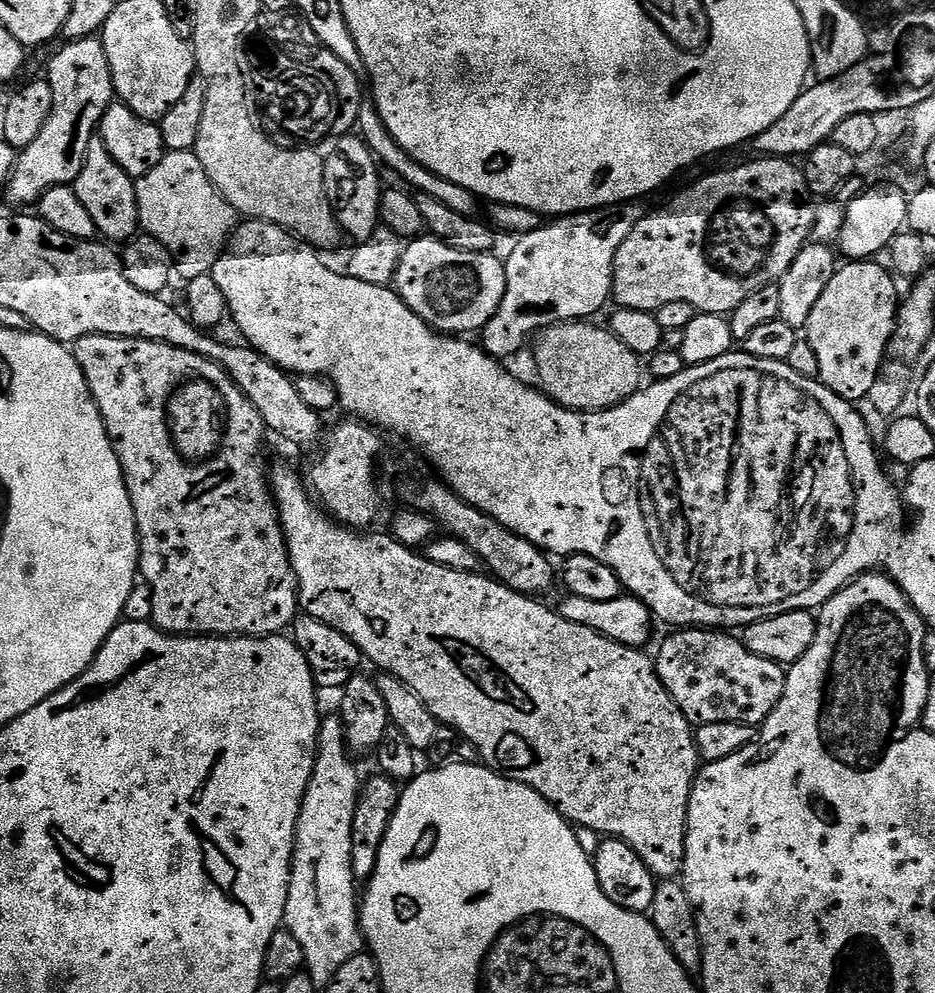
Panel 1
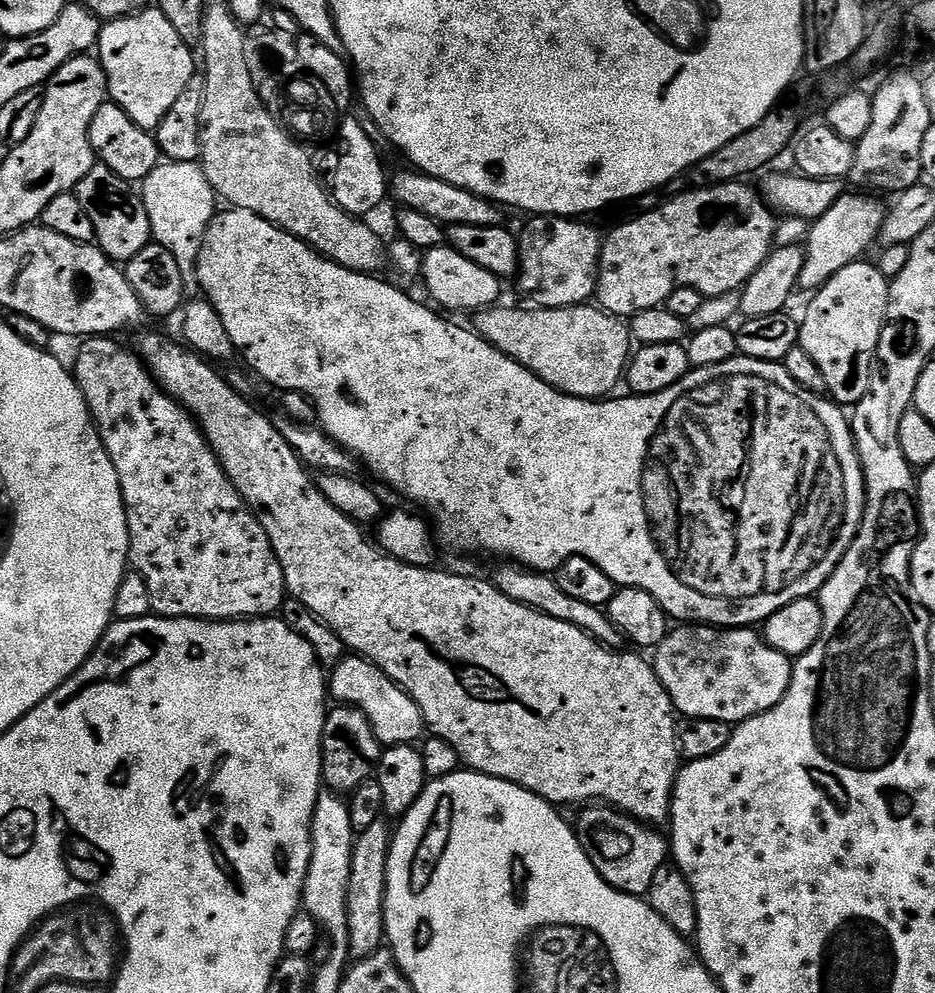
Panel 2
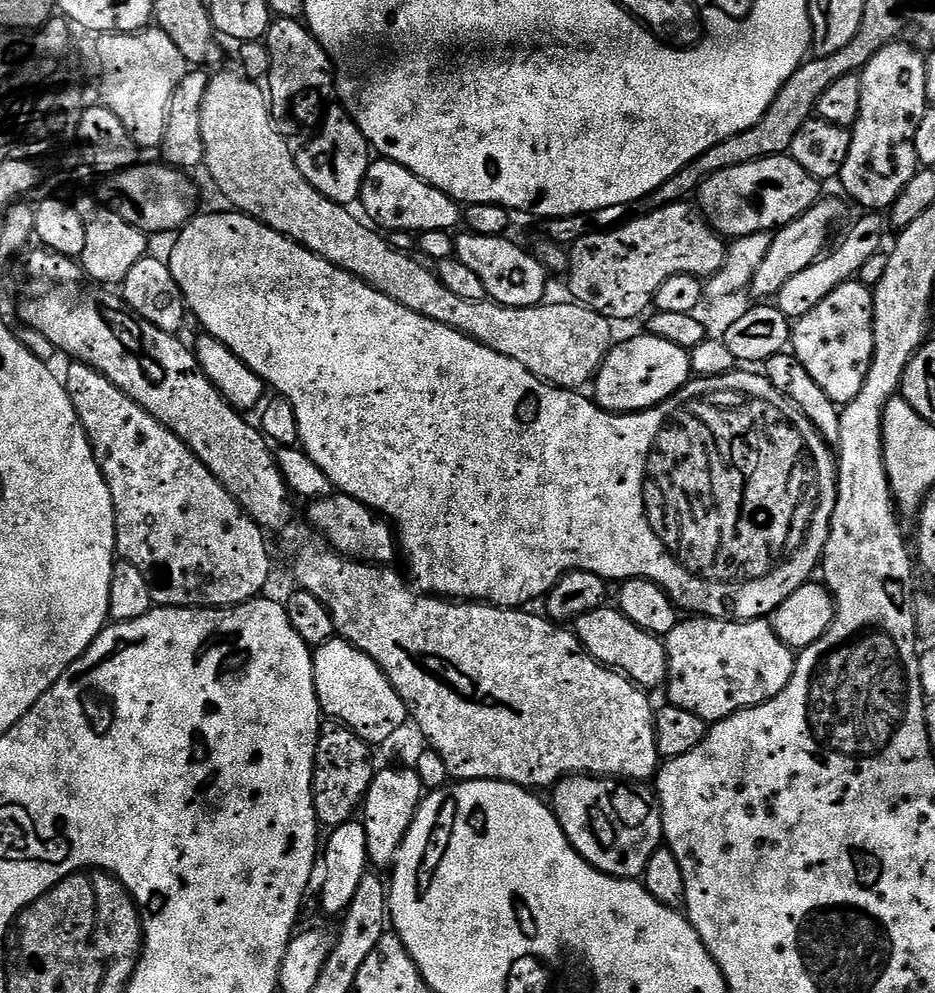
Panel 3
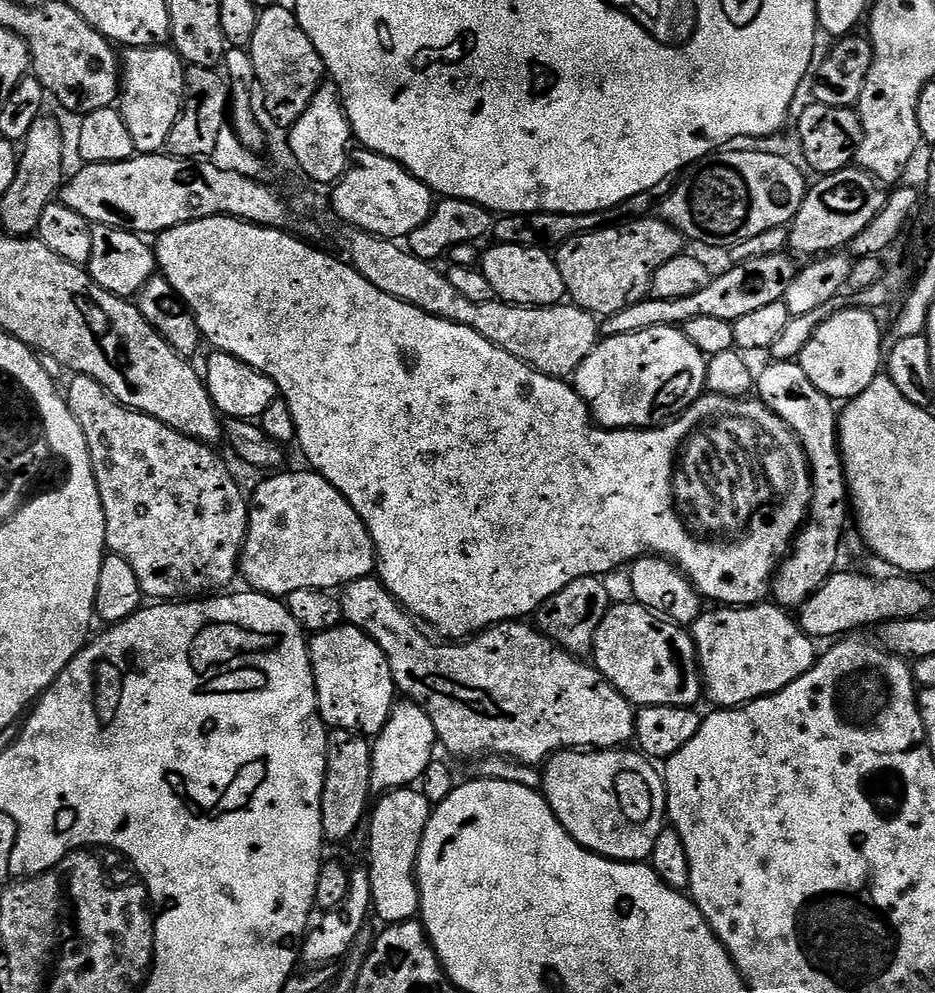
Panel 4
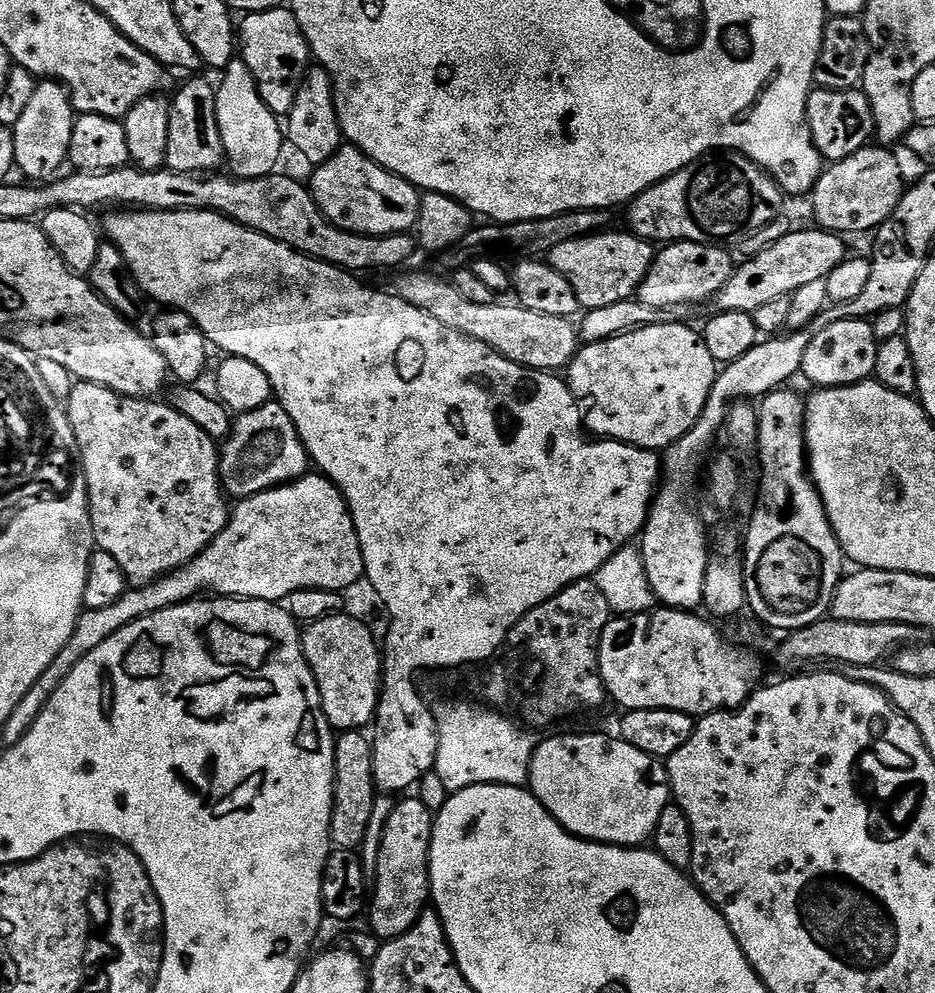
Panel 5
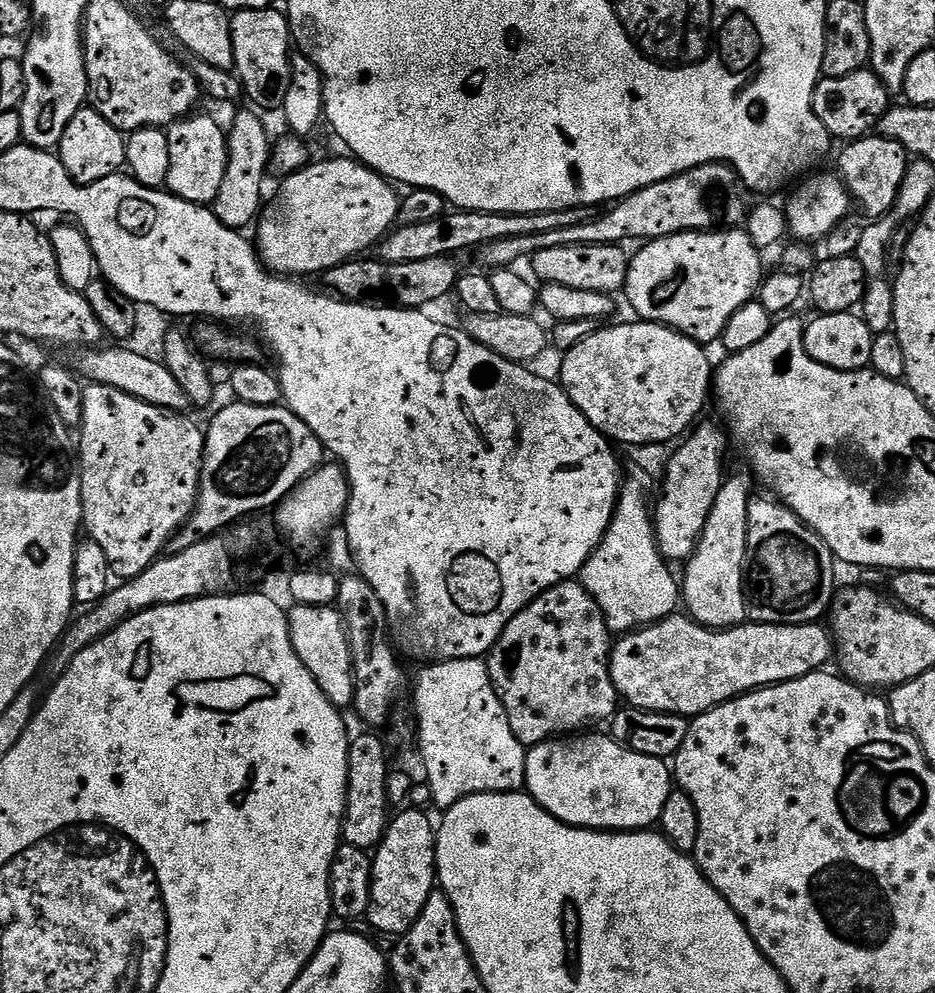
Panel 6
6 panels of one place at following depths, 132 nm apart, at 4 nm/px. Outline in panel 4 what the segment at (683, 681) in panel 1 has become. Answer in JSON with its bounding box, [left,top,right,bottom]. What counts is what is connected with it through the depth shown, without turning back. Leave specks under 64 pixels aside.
[690,602,817,709]

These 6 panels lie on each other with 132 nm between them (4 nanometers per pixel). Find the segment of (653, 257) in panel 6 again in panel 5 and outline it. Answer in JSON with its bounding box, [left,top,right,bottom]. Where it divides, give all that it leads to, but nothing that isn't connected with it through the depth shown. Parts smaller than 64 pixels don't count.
[638,240,734,308]

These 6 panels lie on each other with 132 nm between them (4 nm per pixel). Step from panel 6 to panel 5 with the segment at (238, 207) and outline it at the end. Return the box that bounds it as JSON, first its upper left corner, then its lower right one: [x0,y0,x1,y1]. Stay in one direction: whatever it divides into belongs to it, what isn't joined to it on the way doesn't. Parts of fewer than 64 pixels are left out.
[215,58,286,180]

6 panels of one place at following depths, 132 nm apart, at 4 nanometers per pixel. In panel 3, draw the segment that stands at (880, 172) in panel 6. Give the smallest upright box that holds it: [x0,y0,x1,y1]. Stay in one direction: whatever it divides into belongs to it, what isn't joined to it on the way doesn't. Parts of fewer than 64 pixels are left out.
[750,199,849,297]

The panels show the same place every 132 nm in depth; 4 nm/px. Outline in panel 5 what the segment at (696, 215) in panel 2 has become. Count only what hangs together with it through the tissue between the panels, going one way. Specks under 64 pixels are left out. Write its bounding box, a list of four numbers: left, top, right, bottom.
[547,230,654,310]

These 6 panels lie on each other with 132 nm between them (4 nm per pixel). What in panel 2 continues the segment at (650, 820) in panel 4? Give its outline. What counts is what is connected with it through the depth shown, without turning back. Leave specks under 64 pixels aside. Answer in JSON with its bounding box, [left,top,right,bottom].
[574,806,669,897]

